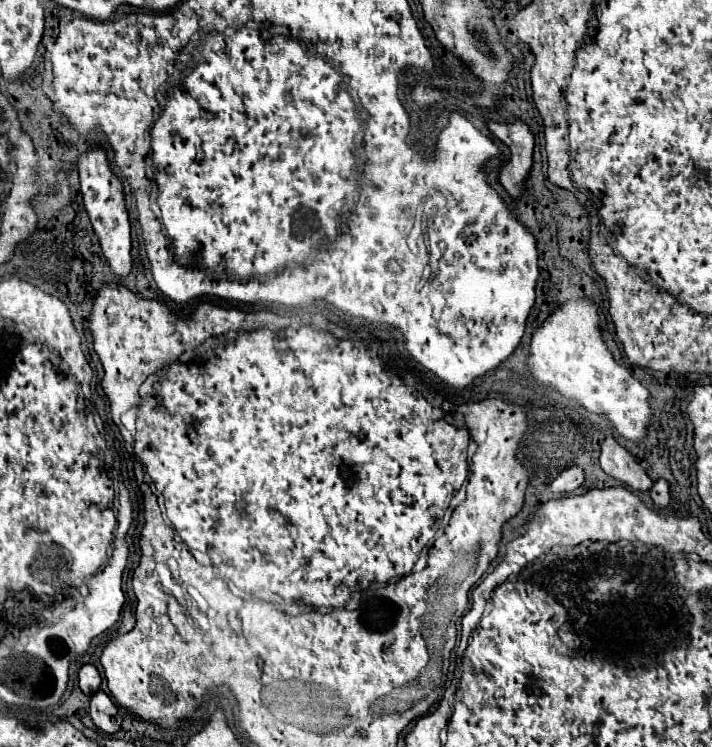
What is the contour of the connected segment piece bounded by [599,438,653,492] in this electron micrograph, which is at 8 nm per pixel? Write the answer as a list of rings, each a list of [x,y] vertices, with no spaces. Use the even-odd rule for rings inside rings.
[[[607,438],[603,442],[599,462],[601,462],[601,468],[605,474],[619,480],[623,486],[627,486],[631,490],[649,492],[653,486],[653,480],[645,474],[645,470],[613,438]]]

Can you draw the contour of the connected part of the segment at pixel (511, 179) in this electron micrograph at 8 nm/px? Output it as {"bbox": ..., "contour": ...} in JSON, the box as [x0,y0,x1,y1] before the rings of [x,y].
{"bbox":[487,118,535,198],"contour":[[[515,118],[511,122],[489,120],[487,124],[489,124],[491,132],[499,140],[503,140],[511,150],[507,164],[501,168],[501,184],[505,186],[505,190],[513,198],[519,198],[521,188],[523,188],[523,180],[529,174],[529,168],[533,164],[531,156],[533,156],[535,136],[533,136],[529,124],[521,118]]]}

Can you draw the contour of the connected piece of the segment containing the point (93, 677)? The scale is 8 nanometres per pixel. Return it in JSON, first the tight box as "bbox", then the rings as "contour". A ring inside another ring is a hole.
{"bbox":[79,664,101,696],"contour":[[[85,664],[79,670],[79,688],[87,694],[93,696],[101,686],[101,676],[93,664]]]}

